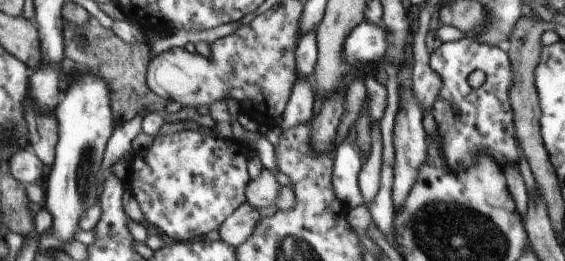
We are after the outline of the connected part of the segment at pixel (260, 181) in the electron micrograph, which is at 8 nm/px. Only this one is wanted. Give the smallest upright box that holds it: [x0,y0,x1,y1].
[245,167,281,210]

